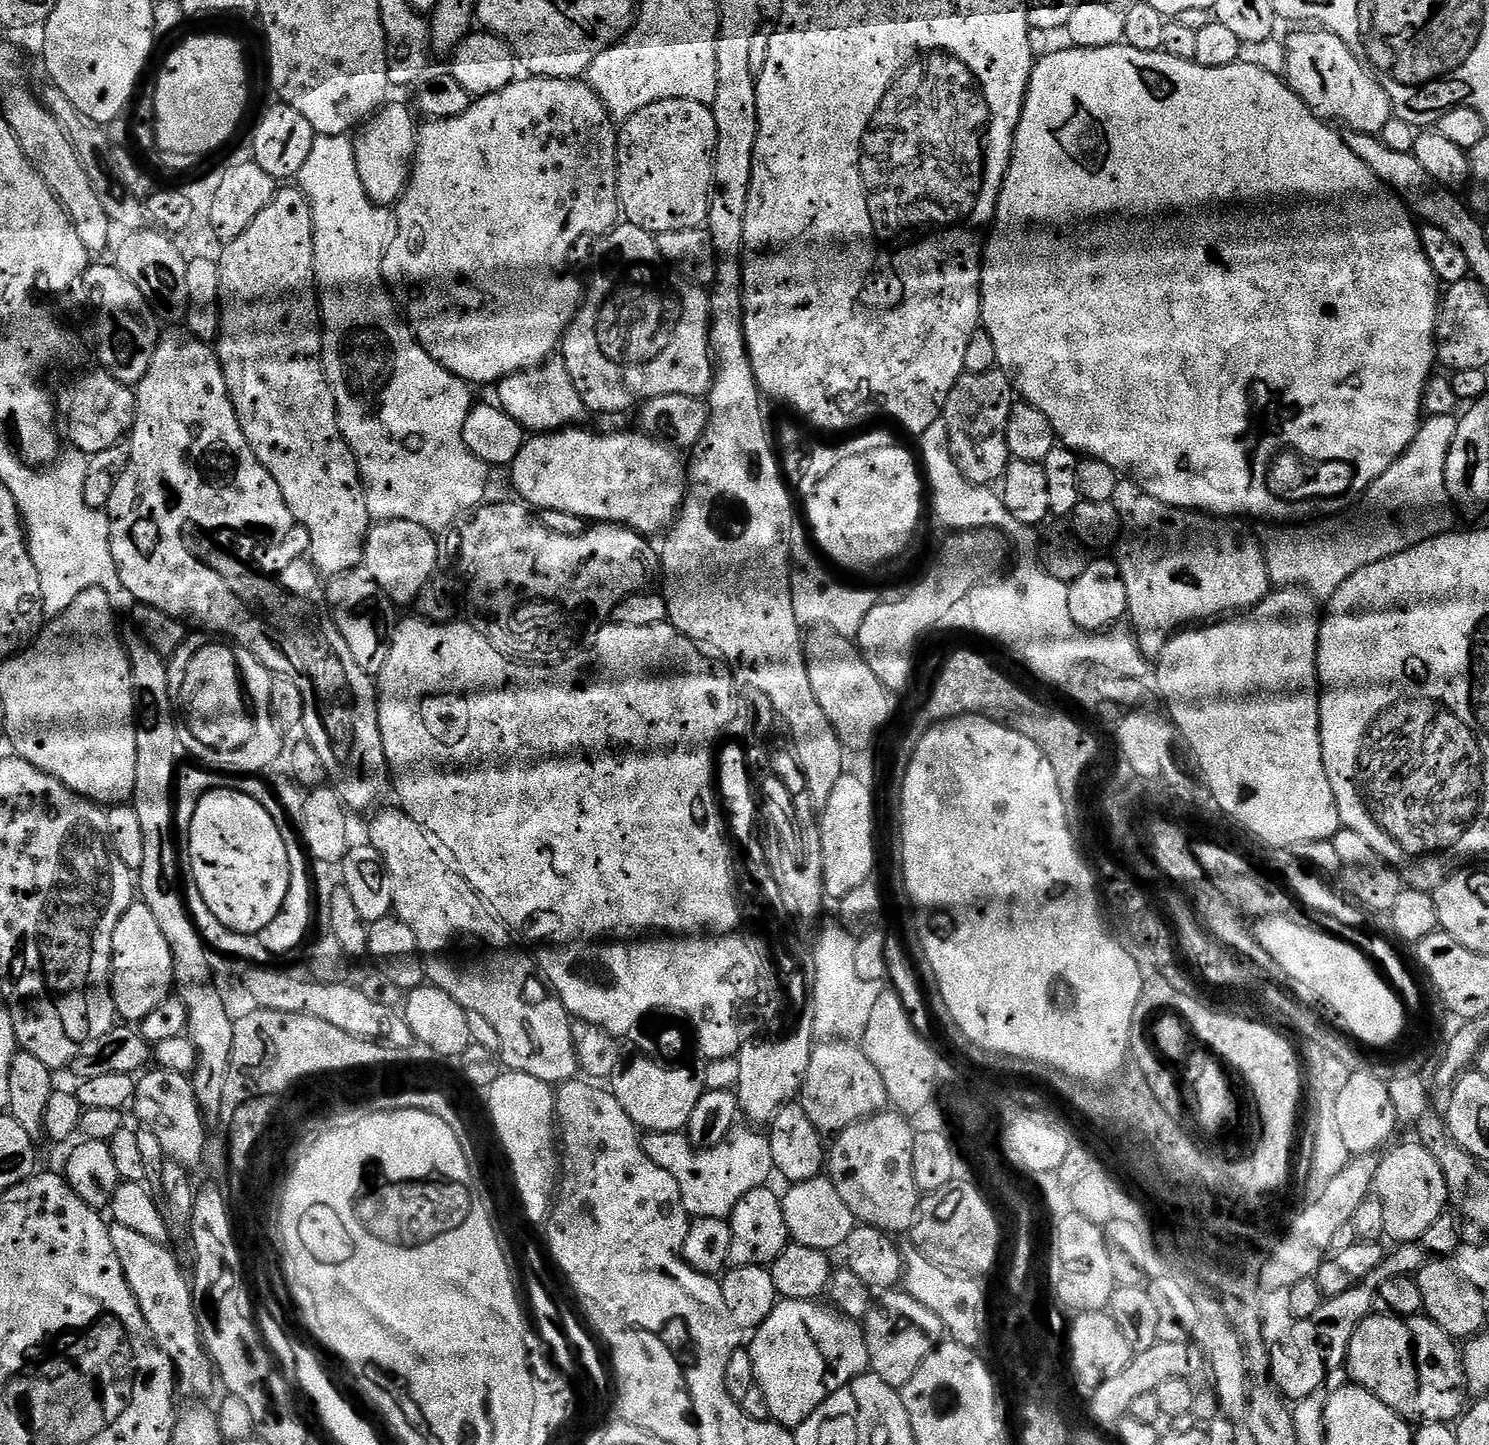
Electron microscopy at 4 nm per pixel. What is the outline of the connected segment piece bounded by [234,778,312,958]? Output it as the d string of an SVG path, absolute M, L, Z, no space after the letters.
M240 778L235 781L234 787L237 792L246 794L258 802L258 806L266 809L266 814L274 818L278 826L278 834L282 834L282 843L286 846L286 855L290 857L290 890L286 894L286 902L282 902L282 910L274 917L274 922L266 926L266 930L258 933L262 946L266 946L269 957L284 956L287 952L292 952L308 936L308 927L312 924L312 880L308 877L309 857L302 843L302 837L297 825L292 825L292 820L288 817L288 812L276 801L276 796L260 781L260 778Z

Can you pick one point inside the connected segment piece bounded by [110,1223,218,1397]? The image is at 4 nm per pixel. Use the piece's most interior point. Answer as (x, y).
(163, 1291)

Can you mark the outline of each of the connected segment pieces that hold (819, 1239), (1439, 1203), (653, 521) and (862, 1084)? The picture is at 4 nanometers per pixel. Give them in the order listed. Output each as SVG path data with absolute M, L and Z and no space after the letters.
M821 1174L806 1182L791 1185L787 1190L789 1192L782 1196L782 1214L786 1214L789 1237L795 1243L810 1246L819 1252L832 1254L835 1248L836 1251L843 1249L846 1238L850 1238L850 1234L858 1227L858 1221L850 1206L842 1202L842 1194L838 1194L834 1182Z
M1419 1142L1391 1148L1379 1157L1374 1195L1382 1202L1382 1215L1386 1217L1385 1237L1396 1244L1409 1244L1422 1238L1422 1234L1426 1234L1426 1230L1430 1230L1430 1226L1445 1215L1450 1204L1448 1187L1442 1166L1429 1148Z
M573 426L525 439L520 453L510 465L512 484L521 496L517 497L536 510L562 510L562 514L581 516L589 522L619 524L645 538L652 538L655 532L667 533L676 523L685 497L689 494L686 464L683 459L680 461L676 457L677 449L663 439L649 436L640 430L612 432L609 436L603 436L600 432L587 432L586 429L584 426Z
M830 1040L813 1047L810 1070L806 1070L798 1103L806 1110L806 1118L814 1122L820 1135L832 1138L845 1132L850 1125L885 1111L890 1101L886 1094L886 1082L882 1082L882 1074L874 1070L870 1058L866 1058L863 1047L856 1042Z

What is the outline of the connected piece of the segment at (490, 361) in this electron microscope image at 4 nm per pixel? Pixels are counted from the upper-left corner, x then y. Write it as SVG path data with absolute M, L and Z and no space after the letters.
M520 78L494 94L473 99L470 110L466 110L466 114L462 114L458 118L450 118L449 120L428 120L427 122L421 123L418 129L419 140L417 142L412 176L409 178L409 184L406 186L405 192L401 195L399 203L396 204L394 208L394 235L389 239L388 251L385 252L384 261L382 262L384 282L393 293L399 294L399 292L401 292L401 296L398 296L398 300L406 309L407 323L416 336L417 342L426 350L426 354L430 358L434 358L434 362L438 362L446 370L450 370L450 374L454 374L460 380L465 380L469 386L477 386L476 384L495 386L508 376L514 376L519 372L529 372L532 368L539 368L545 360L549 359L549 357L555 353L552 352L555 348L557 351L557 349L561 347L564 333L567 332L568 327L572 324L572 319L576 317L576 313L580 311L582 303L582 284L580 288L579 282L576 281L570 273L564 271L568 268L568 255L571 254L572 247L574 247L583 236L588 236L591 232L596 232L595 234L607 234L616 227L618 221L621 219L620 199L618 198L618 186L616 185L616 137L618 135L618 128L612 116L606 110L602 98L598 98L598 94L583 79L545 80L543 78Z

